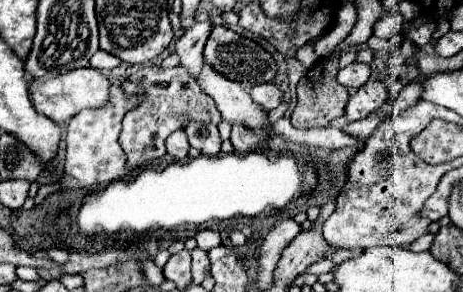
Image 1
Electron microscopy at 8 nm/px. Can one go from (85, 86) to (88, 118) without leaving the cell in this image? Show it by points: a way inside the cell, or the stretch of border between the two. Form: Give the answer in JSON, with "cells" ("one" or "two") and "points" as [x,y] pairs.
{"cells":"two","points":[[66,124],[83,109],[105,106],[106,102],[108,102],[110,85]]}

